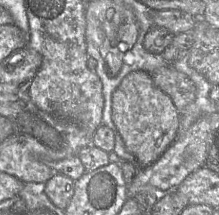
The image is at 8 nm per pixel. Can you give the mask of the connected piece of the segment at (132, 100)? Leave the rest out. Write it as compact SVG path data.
M143 70L128 73L112 94L112 120L139 168L154 163L178 136L180 115L171 98Z

